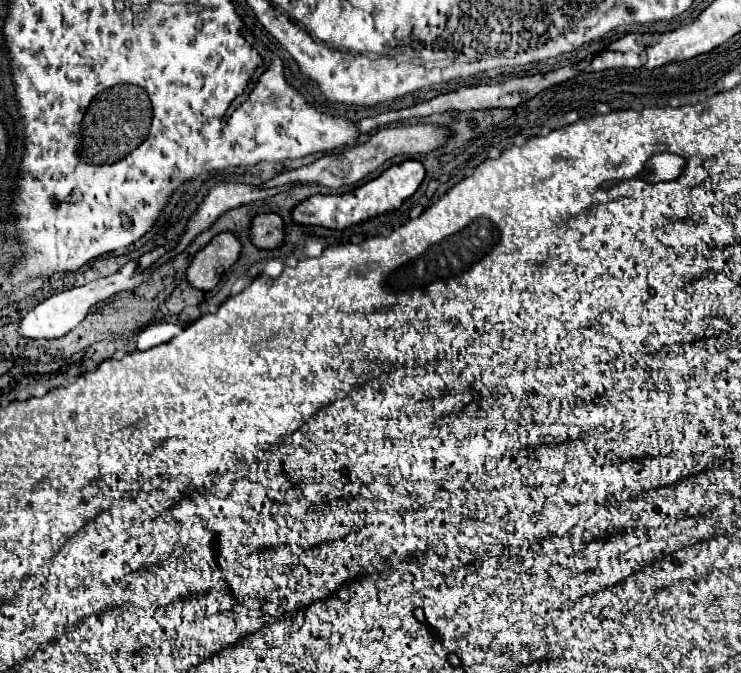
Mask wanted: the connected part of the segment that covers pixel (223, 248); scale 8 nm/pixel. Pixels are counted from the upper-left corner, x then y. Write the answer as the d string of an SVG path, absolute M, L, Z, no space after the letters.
M230 232L216 234L208 246L204 246L186 270L186 280L190 286L198 290L212 290L220 276L238 260L240 256L240 242Z

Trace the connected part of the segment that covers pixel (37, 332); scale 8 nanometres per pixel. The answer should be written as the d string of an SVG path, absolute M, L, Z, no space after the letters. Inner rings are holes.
M156 248L148 254L144 254L140 260L136 262L128 262L126 266L122 266L116 274L112 276L106 276L106 278L98 278L94 282L88 282L86 286L80 286L80 288L72 288L72 290L66 290L66 292L60 292L60 294L54 294L50 296L48 300L44 300L42 304L38 304L36 308L32 308L24 318L20 318L20 336L24 338L32 338L32 340L38 340L38 338L60 338L64 334L68 334L72 328L76 328L88 314L88 310L100 302L100 300L106 300L110 296L114 296L116 292L122 292L122 290L128 290L128 288L136 288L142 280L146 280L150 276L150 270L138 270L140 268L146 268L146 266L152 266L160 256L164 256L168 252L168 248Z

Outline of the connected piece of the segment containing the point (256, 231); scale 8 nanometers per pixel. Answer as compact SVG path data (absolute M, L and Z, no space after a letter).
M258 214L250 226L250 240L256 248L278 248L282 244L284 230L278 214Z

